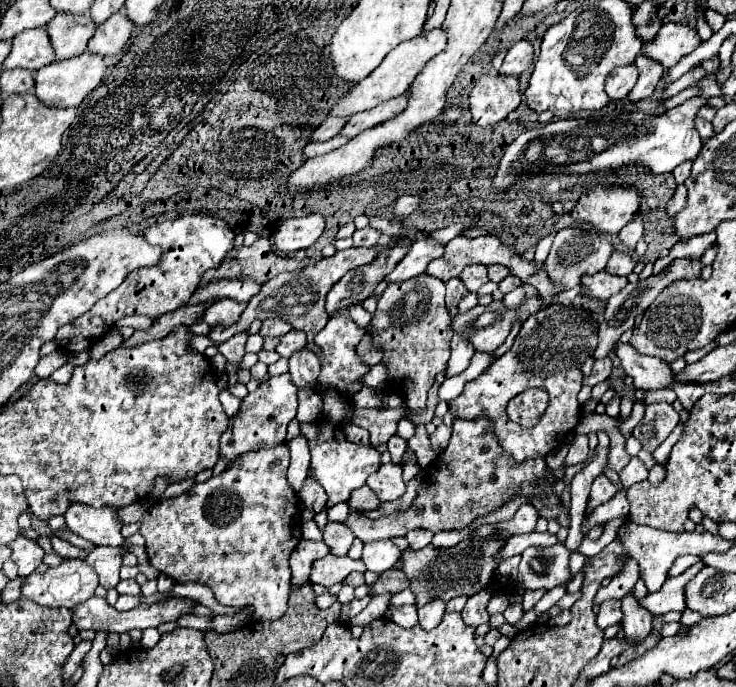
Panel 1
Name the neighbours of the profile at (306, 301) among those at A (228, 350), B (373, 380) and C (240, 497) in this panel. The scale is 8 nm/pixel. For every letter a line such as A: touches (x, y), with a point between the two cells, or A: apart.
A: touches (232, 337)
B: apart
C: apart

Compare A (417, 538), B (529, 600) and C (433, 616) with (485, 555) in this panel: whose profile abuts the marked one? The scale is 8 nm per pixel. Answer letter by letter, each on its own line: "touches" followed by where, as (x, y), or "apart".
A: touches (419, 548)
B: apart
C: touches (433, 600)

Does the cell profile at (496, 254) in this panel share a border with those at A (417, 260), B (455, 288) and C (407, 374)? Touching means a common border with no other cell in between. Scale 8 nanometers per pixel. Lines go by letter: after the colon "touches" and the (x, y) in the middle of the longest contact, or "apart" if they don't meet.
A: touches (434, 258)
B: touches (451, 278)
C: touches (435, 276)

